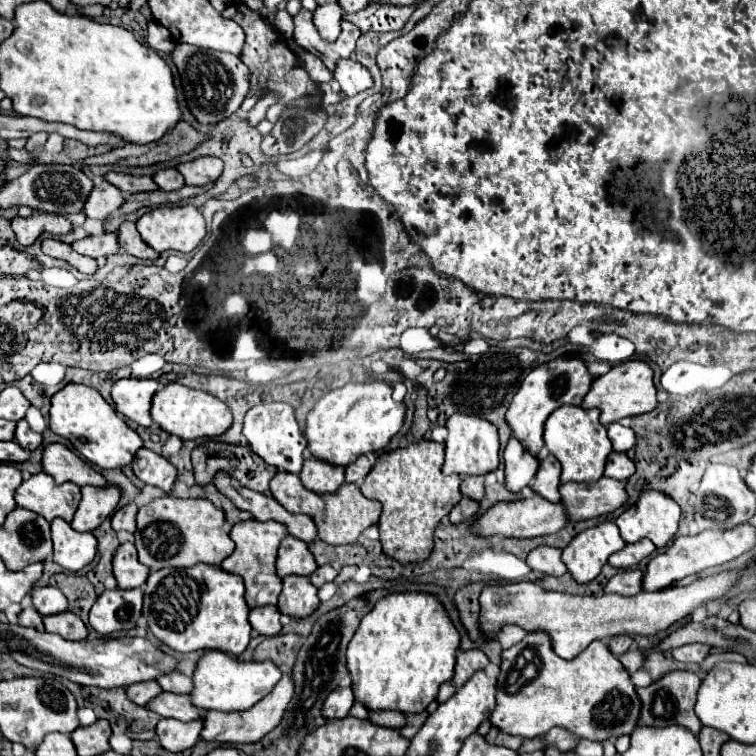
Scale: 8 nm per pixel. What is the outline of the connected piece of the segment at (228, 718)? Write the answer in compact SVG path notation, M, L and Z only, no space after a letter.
M282 671L282 679L274 685L274 689L258 701L252 709L244 713L220 713L220 711L208 711L204 717L204 729L202 739L206 741L220 741L220 743L252 743L260 741L266 733L270 733L282 719L288 703L294 697L294 679L292 671Z

